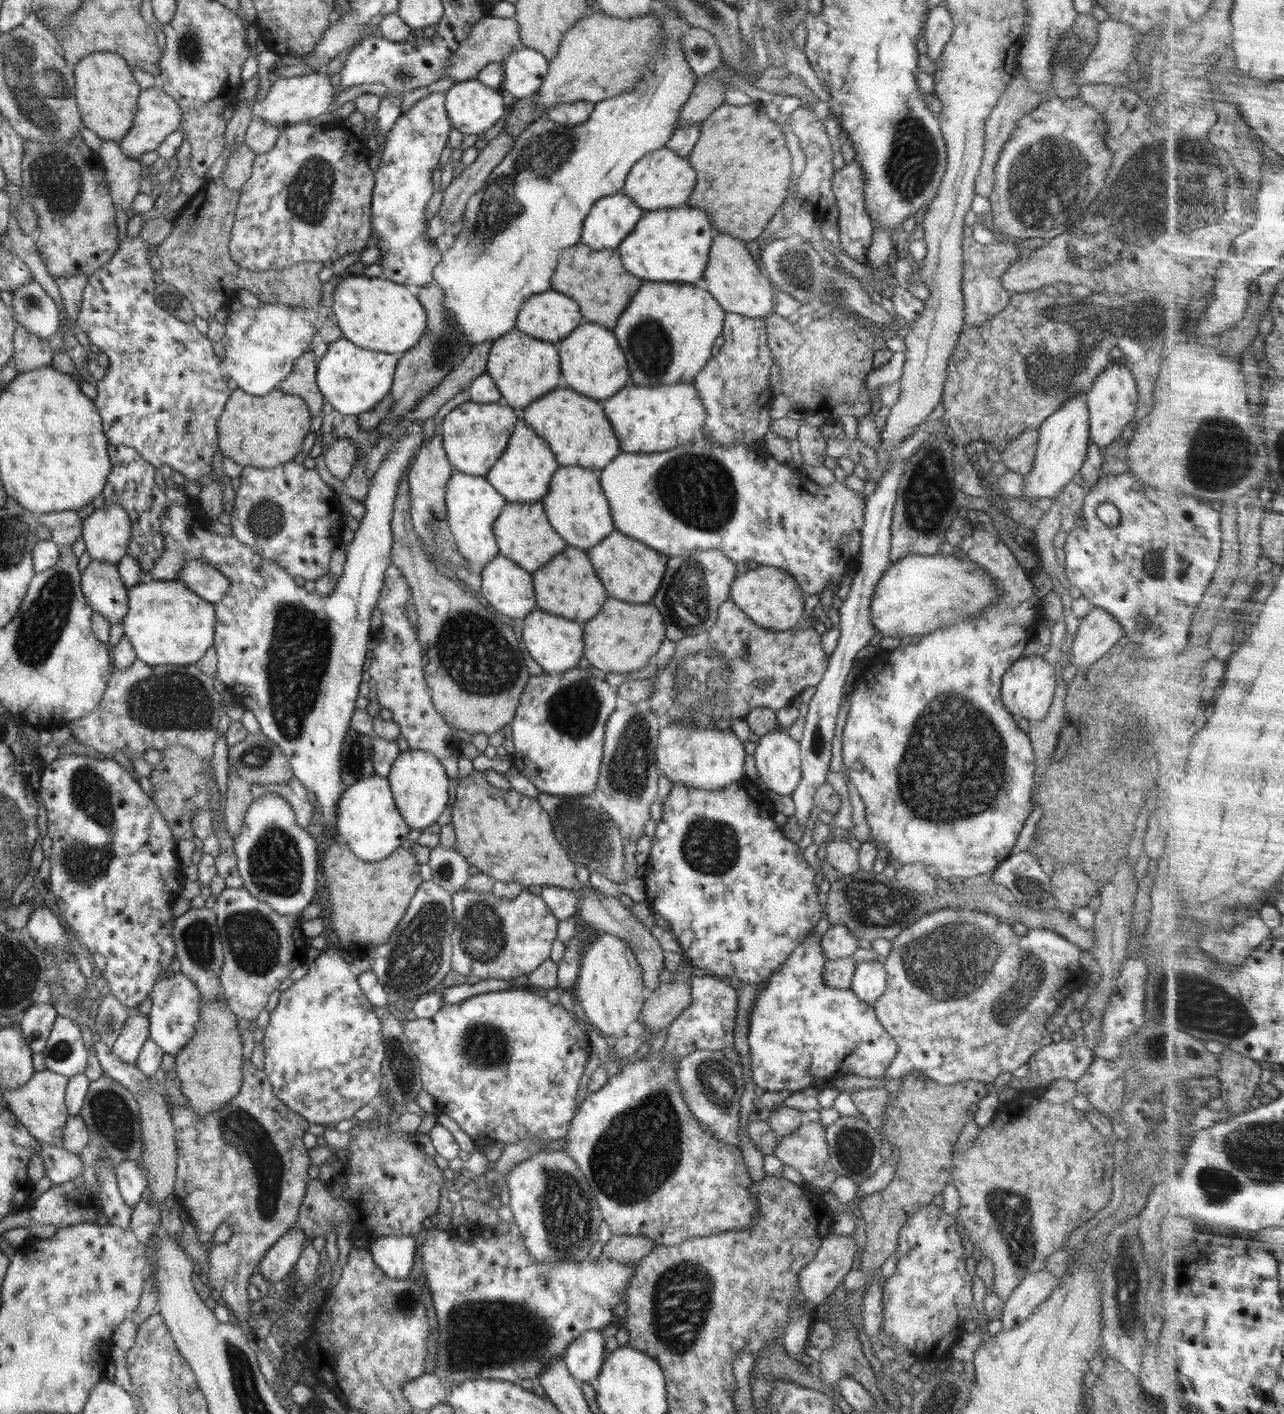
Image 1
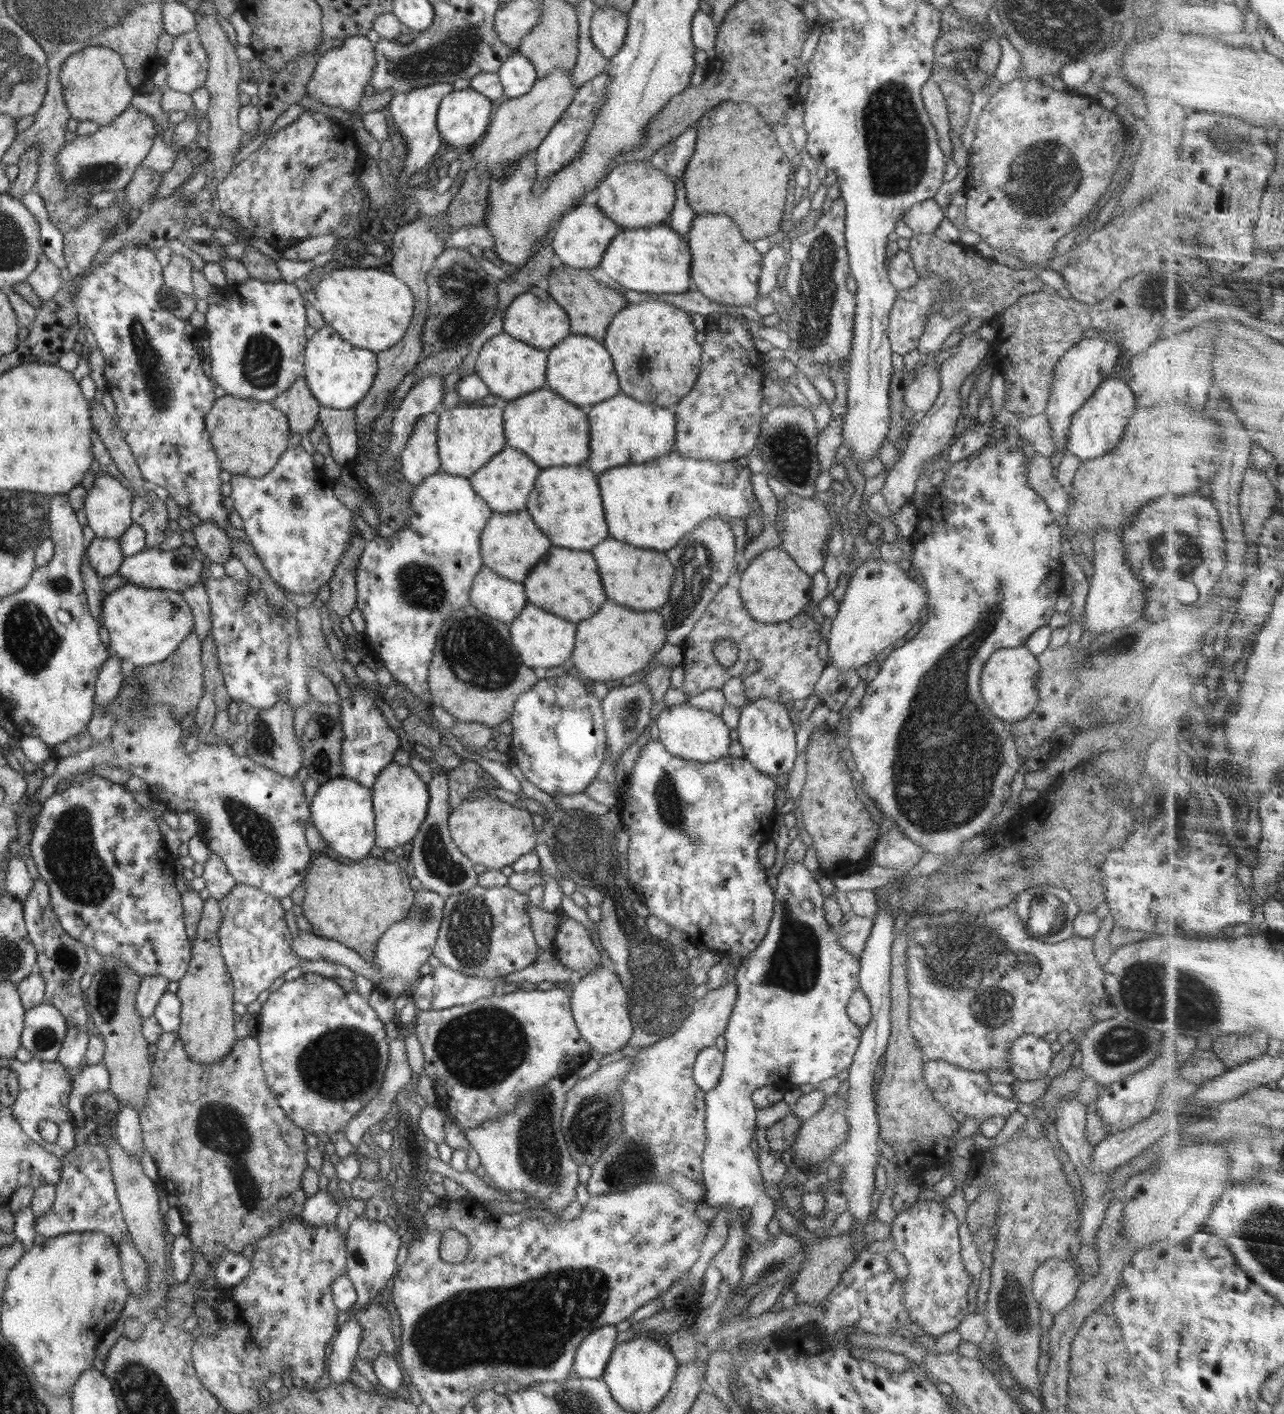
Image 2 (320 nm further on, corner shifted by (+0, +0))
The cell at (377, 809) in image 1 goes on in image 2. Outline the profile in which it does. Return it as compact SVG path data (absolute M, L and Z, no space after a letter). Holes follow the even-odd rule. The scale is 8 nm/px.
M334 778L320 785L309 808L314 827L332 850L339 854L339 858L345 857L353 861L369 856L375 845L376 833L372 790L351 779Z

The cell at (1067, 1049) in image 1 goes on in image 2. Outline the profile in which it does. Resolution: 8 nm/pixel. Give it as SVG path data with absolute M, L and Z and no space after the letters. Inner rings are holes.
M1020 1036L1009 1046L1011 1072L1022 1081L1045 1079L1056 1051L1057 1047L1042 1037Z

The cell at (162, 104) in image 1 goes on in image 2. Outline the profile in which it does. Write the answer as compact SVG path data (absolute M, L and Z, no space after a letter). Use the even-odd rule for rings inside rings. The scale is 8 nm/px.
M128 106L110 124L100 125L94 134L88 136L77 135L75 140L67 142L58 151L56 162L65 188L76 196L98 194L104 190L122 192L146 158L156 137L154 117Z

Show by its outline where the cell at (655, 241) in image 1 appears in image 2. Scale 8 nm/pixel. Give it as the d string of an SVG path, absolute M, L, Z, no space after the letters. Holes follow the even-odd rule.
M664 224L621 229L610 241L602 255L599 267L622 288L639 293L680 294L690 288L692 255L684 236L680 236Z

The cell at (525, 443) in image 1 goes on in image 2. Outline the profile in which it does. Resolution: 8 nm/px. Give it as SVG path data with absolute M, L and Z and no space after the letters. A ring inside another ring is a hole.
M504 447L484 466L481 466L469 479L474 492L495 513L515 513L527 507L527 500L540 474L540 467L526 454L516 448Z

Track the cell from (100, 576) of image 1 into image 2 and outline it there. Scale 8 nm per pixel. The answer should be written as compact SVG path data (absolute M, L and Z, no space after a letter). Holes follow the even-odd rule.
M94 537L92 542L86 545L89 563L101 580L107 576L116 575L125 557L117 540L108 539Z

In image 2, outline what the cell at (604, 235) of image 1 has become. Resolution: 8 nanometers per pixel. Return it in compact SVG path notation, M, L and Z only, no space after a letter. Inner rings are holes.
M588 193L559 220L551 245L561 264L576 269L596 269L610 241L620 232L620 226L598 208L596 201L596 194Z

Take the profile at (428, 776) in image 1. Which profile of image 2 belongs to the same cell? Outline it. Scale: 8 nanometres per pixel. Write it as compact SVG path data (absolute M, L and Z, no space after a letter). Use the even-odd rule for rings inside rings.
M388 764L376 778L372 790L374 815L376 815L375 845L393 850L395 846L410 845L428 814L428 784L425 784L411 766Z

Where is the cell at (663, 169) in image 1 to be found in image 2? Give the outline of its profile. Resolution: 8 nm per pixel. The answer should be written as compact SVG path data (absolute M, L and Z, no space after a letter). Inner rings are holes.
M648 160L622 163L613 168L597 186L596 204L598 208L621 229L636 229L662 224L663 220L669 217L674 208L676 192L674 191L674 181L661 170L654 168Z

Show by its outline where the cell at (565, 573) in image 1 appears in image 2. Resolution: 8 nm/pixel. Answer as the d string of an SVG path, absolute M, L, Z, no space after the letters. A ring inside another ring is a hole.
M552 546L528 573L523 585L527 602L574 623L590 618L606 600L598 566L592 554L584 550Z

